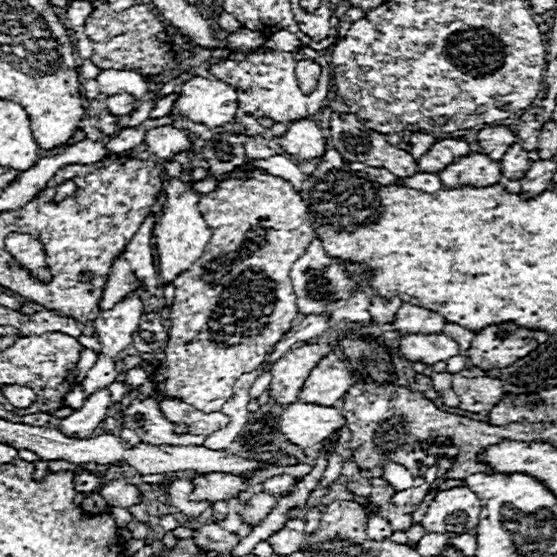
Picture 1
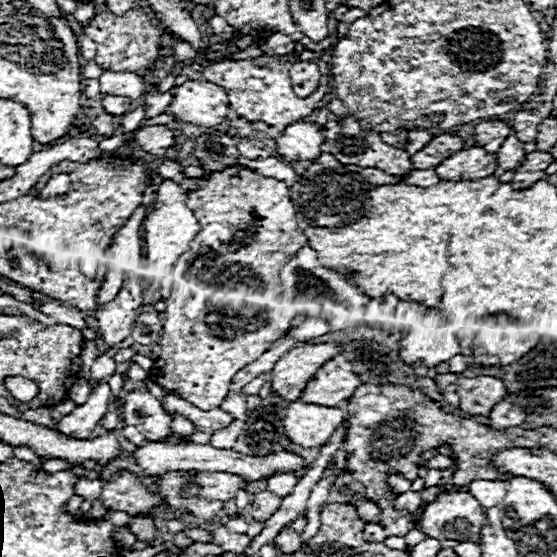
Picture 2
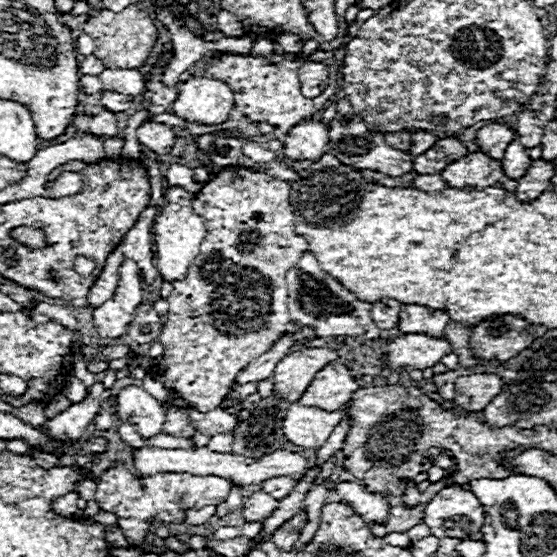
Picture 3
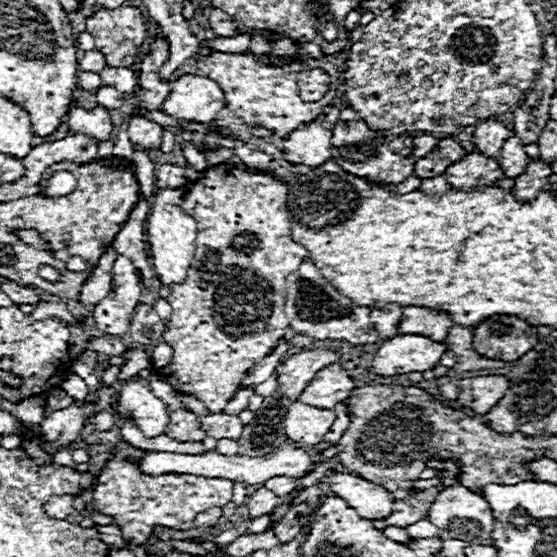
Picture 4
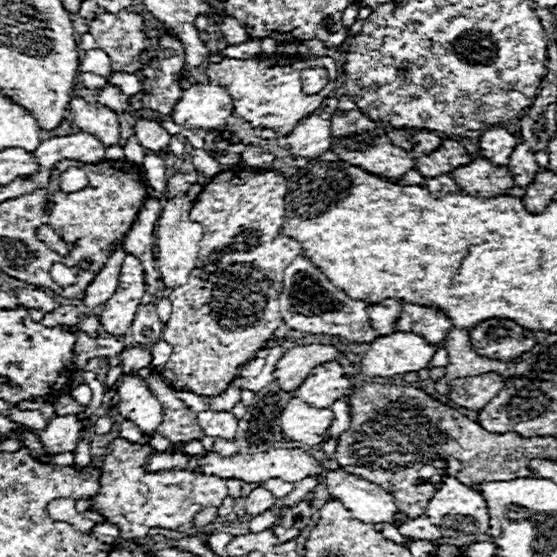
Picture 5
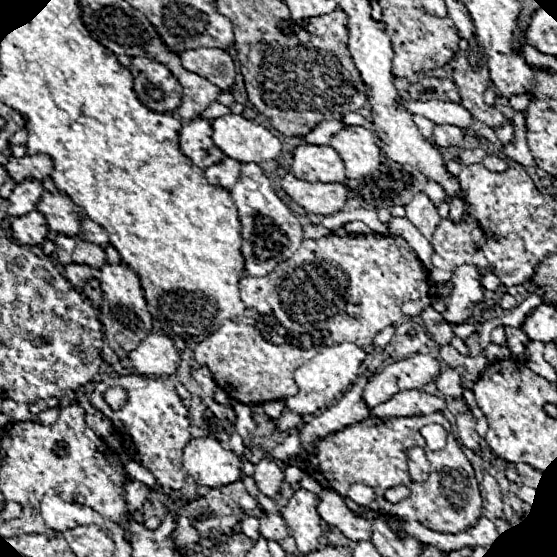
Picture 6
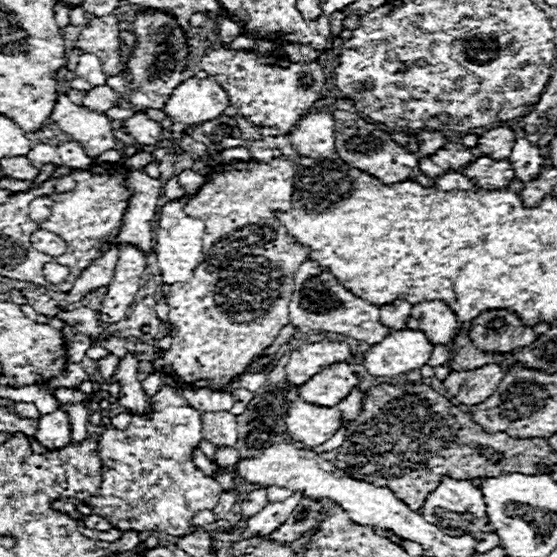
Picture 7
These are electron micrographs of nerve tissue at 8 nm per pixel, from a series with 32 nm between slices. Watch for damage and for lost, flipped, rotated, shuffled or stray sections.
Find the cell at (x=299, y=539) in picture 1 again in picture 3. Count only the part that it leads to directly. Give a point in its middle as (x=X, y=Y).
(x=290, y=532)

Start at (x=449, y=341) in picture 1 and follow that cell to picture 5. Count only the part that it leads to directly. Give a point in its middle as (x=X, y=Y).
(x=396, y=355)

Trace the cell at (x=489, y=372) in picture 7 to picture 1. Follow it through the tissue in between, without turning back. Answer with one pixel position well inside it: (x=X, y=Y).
(x=479, y=396)

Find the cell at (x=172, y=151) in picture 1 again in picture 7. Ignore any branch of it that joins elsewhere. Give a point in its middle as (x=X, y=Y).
(x=148, y=133)

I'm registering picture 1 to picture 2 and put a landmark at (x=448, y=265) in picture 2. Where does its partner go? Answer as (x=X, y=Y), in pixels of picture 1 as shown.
(x=456, y=272)

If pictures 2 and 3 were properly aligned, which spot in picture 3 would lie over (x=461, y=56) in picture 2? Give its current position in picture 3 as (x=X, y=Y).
(x=464, y=54)

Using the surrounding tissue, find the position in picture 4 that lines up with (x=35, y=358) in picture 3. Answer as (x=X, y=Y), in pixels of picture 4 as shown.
(x=34, y=354)

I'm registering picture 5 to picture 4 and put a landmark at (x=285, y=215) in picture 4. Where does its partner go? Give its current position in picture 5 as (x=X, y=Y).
(x=283, y=209)

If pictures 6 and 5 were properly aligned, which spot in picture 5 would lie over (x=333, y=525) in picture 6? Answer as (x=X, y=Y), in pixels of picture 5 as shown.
(x=70, y=136)

